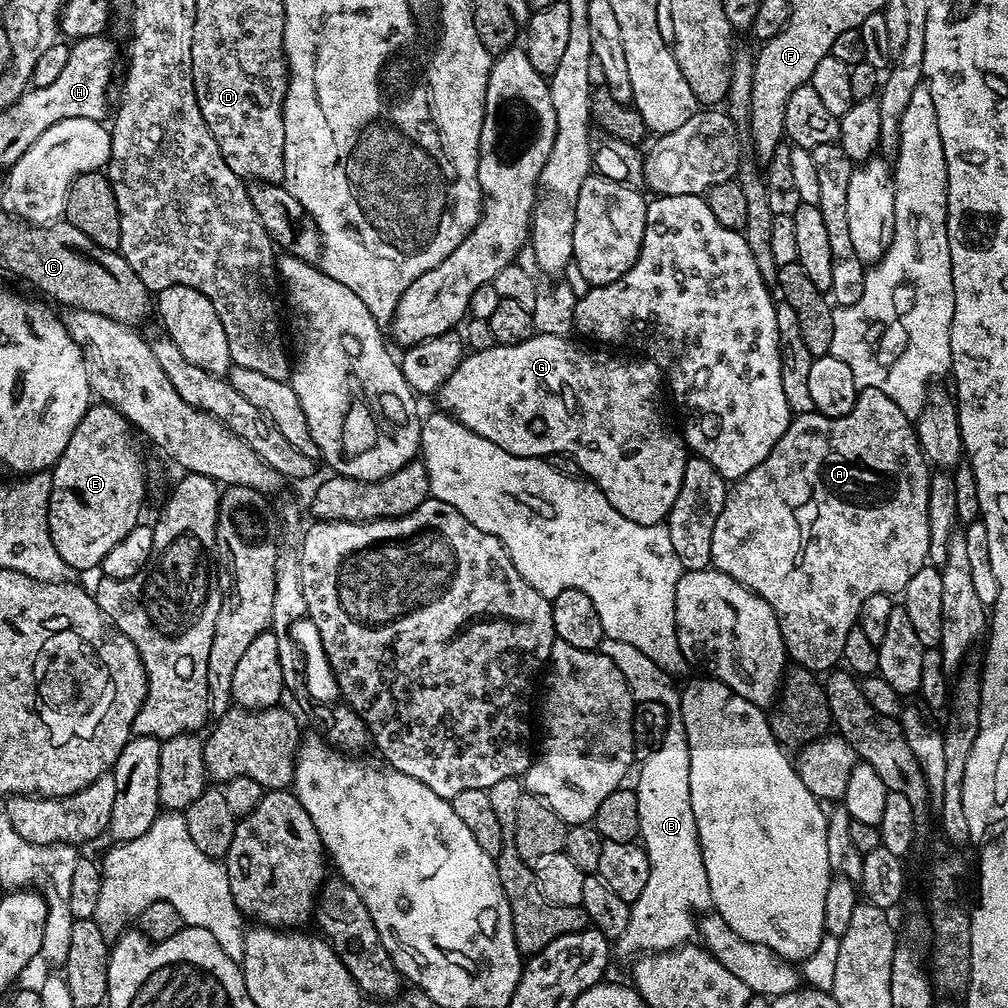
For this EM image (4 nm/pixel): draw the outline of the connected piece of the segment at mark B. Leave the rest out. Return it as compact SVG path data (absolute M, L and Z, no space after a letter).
M640 764L638 776L634 783L640 819L638 840L650 862L650 878L646 878L646 890L630 905L630 922L614 944L615 951L617 948L631 958L687 945L698 932L696 908L704 910L712 903L690 806L690 768L646 768Z

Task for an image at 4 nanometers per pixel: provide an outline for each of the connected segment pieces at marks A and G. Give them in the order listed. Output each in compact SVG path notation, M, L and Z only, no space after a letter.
M873 388L859 389L856 393L854 410L850 410L850 414L846 414L837 420L832 420L829 416L822 416L815 410L801 412L799 415L800 424L816 424L816 432L812 432L812 436L808 436L808 444L802 444L802 446L814 446L814 444L826 446L826 454L820 460L814 482L812 482L811 493L816 508L812 512L812 517L814 517L812 528L808 530L810 536L806 538L808 541L807 561L802 564L802 566L805 566L805 570L794 570L794 572L804 572L804 574L782 574L782 576L778 576L776 556L772 560L772 552L766 556L764 548L758 548L758 544L732 544L732 516L728 516L728 520L724 520L724 532L720 532L720 544L710 544L710 550L712 551L711 567L716 568L719 572L730 574L730 578L734 578L736 582L742 582L742 586L756 592L770 605L778 618L778 626L782 630L784 647L788 649L789 657L799 667L808 668L817 674L827 674L841 663L844 647L846 646L846 634L850 634L850 630L857 627L862 602L866 602L866 598L870 598L870 594L886 593L896 596L903 593L906 582L910 582L910 578L914 574L918 574L918 570L929 563L930 522L927 518L927 502L930 465L924 458L924 451L920 448L913 421L909 420L906 414L902 414L902 410L898 410L898 402L894 402L894 398L886 398L886 394L882 394L882 390L874 390Z
M533 334L526 342L517 344L497 344L481 352L469 351L464 359L440 385L438 397L440 396L439 407L454 417L462 426L480 434L482 438L489 439L494 445L500 446L502 450L509 451L516 456L532 456L547 458L550 455L564 453L576 460L579 471L587 479L600 488L602 494L622 514L622 518L630 518L630 522L639 524L662 524L667 521L670 510L674 506L674 498L678 498L678 490L682 490L682 474L686 470L686 462L689 453L683 439L672 437L668 424L664 421L664 412L660 409L660 391L665 391L666 381L664 373L660 371L654 361L647 358L636 360L619 360L612 356L607 360L604 356L595 356L576 344L571 344L568 336L555 336L554 334Z

